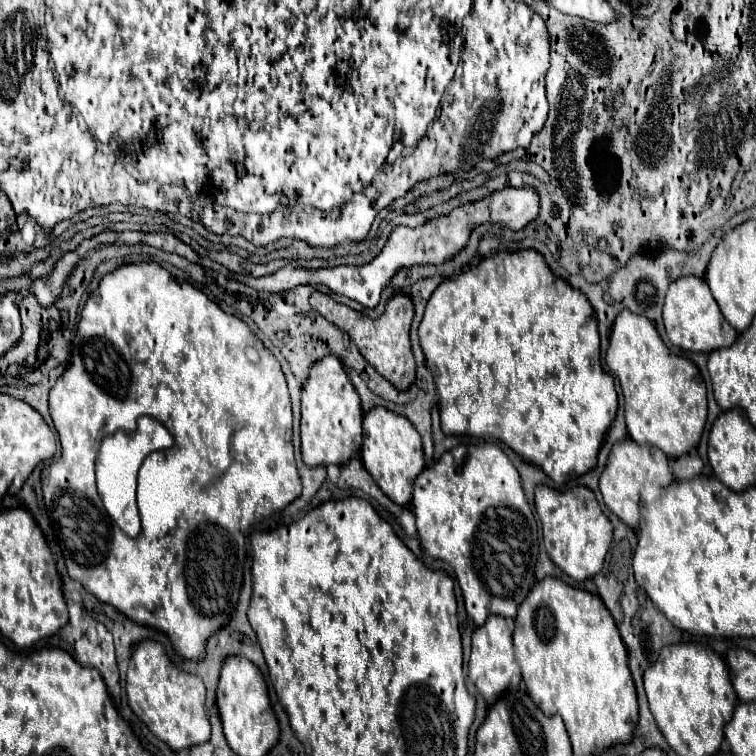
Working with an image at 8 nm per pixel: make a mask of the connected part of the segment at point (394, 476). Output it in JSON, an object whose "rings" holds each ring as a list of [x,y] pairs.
{"rings":[[[373,407],[363,417],[363,435],[365,439],[361,459],[365,469],[389,499],[393,499],[397,505],[409,505],[413,483],[425,467],[419,433],[415,427],[411,427],[411,421],[407,417],[397,415],[385,407]]]}

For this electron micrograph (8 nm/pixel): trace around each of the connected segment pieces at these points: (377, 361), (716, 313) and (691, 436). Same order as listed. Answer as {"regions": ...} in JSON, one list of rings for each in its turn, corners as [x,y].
{"regions":[[[[313,291],[311,293],[311,307],[321,313],[329,323],[337,325],[343,329],[351,341],[357,345],[361,355],[367,359],[371,367],[377,369],[379,375],[383,375],[389,383],[393,383],[397,389],[407,389],[415,381],[415,359],[411,353],[411,343],[409,343],[409,329],[413,321],[413,301],[405,293],[397,293],[389,299],[383,315],[377,319],[365,317],[359,311],[353,311],[337,301],[333,301],[329,295]]],[[[693,275],[681,277],[671,283],[665,297],[663,323],[669,341],[683,351],[709,353],[721,347],[729,347],[737,339],[737,331],[723,319],[719,305],[713,299],[707,283],[701,277],[693,277]]],[[[623,309],[617,315],[611,329],[605,363],[607,369],[621,383],[623,397],[625,397],[627,431],[631,439],[635,439],[635,443],[659,447],[667,457],[681,457],[699,443],[707,419],[707,389],[701,379],[701,373],[695,363],[673,355],[673,351],[659,337],[655,325],[645,315],[635,315],[629,309]]]]}

